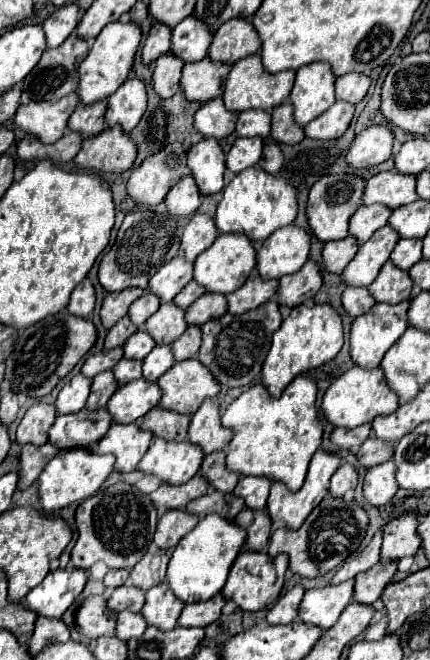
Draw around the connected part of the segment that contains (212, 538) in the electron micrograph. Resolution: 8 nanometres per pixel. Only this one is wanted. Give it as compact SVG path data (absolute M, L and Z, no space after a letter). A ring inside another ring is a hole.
M217 514L201 518L199 524L187 536L181 538L181 542L175 546L171 554L167 566L167 584L173 590L173 594L183 604L203 602L219 594L221 588L225 586L229 568L237 558L243 542L245 542L245 530L241 530L233 522L225 522L225 518Z

